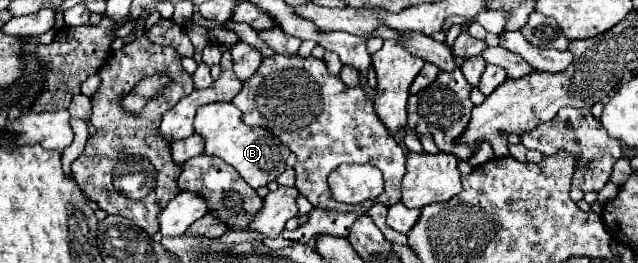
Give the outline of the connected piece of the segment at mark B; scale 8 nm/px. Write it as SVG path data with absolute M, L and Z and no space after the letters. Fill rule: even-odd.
M209 103L197 111L195 117L195 133L205 139L205 153L221 157L227 165L235 167L235 171L253 187L265 187L275 181L285 171L285 161L289 157L287 145L283 145L273 133L261 127L249 127L241 119L241 111L233 103Z

